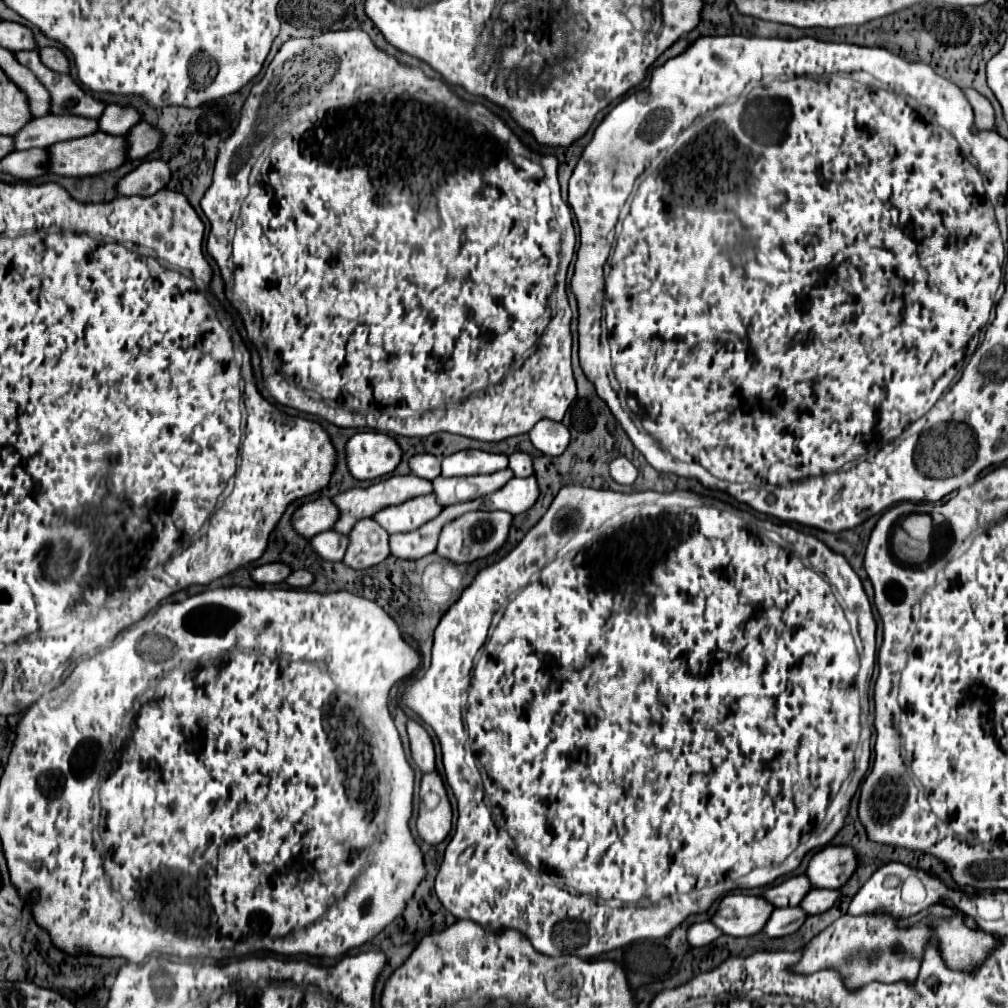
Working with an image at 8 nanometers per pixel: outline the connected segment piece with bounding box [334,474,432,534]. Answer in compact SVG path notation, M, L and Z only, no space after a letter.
M414 474L392 476L392 478L386 478L382 482L372 484L368 488L352 488L348 492L334 496L334 504L340 508L340 520L336 522L334 530L340 532L340 534L350 534L352 526L360 518L372 518L372 514L376 514L376 510L382 510L382 508L388 508L388 506L398 506L400 502L406 502L406 500L412 500L412 498L418 498L418 496L426 496L430 492L432 492L432 482L418 478Z

